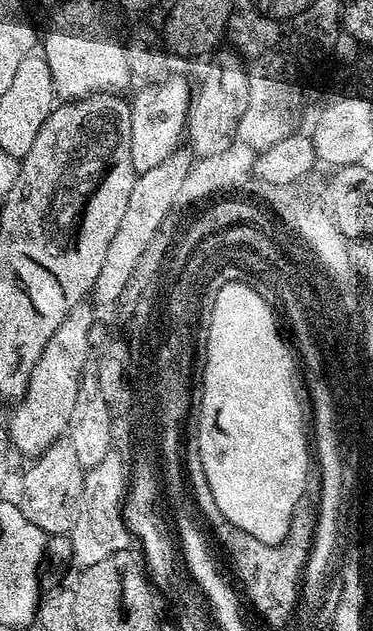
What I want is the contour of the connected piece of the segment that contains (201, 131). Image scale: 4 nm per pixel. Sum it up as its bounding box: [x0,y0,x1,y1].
[186,50,248,160]

